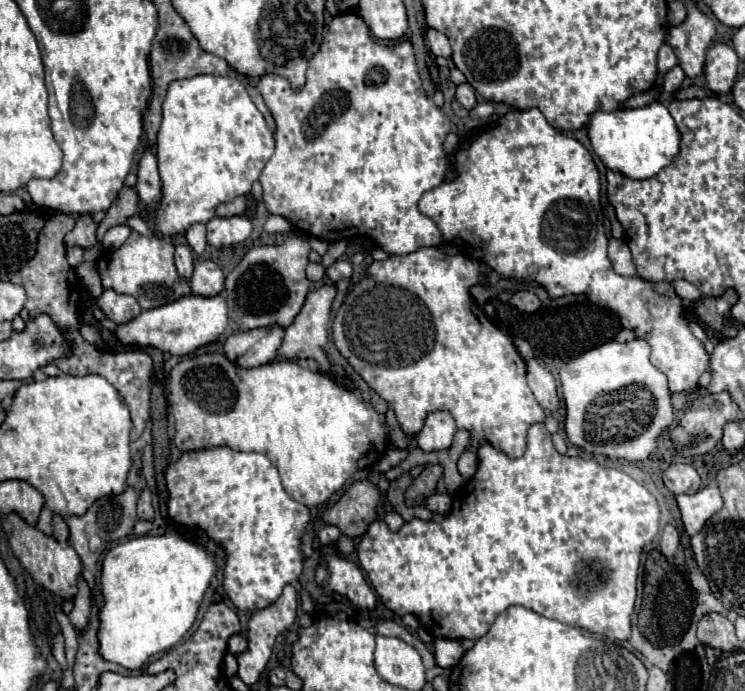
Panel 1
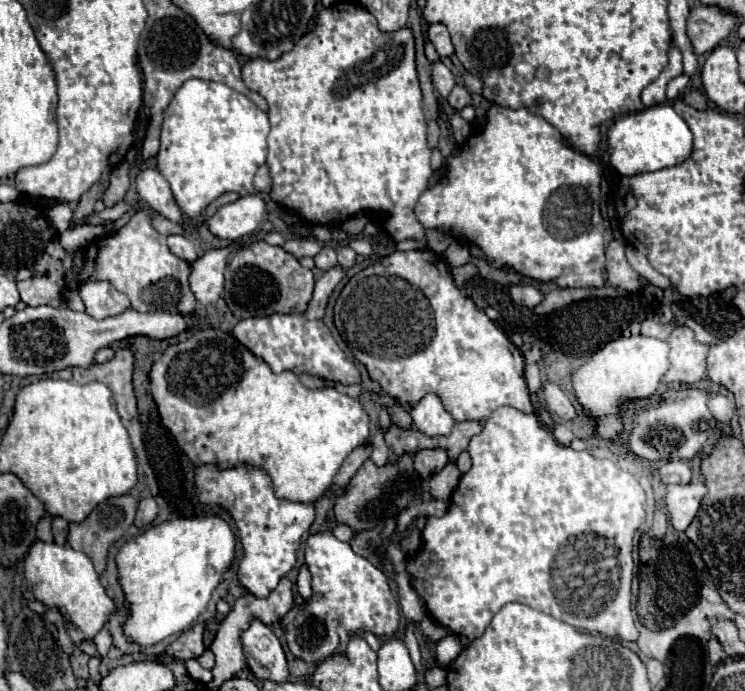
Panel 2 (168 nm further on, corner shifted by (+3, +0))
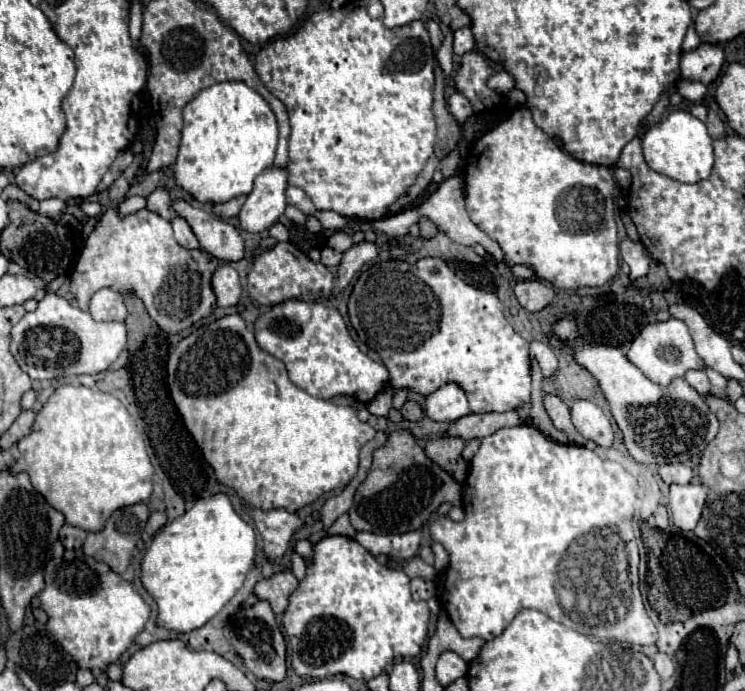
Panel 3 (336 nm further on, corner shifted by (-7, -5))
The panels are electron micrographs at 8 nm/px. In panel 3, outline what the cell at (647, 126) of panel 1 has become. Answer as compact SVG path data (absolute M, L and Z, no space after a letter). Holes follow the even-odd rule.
M671 111L659 123L649 127L641 141L647 165L661 175L681 183L699 183L711 175L713 139L707 133L707 125L687 111Z

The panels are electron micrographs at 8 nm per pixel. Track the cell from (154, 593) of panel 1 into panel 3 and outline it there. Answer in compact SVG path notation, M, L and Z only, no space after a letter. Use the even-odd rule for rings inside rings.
M215 493L207 499L199 499L189 511L181 517L167 523L147 547L143 555L143 571L141 581L145 589L153 595L159 607L159 625L177 633L189 633L201 625L205 625L211 617L215 617L221 607L237 593L243 585L245 575L255 563L257 539L251 525L247 525L237 511L233 509L231 501L223 493Z

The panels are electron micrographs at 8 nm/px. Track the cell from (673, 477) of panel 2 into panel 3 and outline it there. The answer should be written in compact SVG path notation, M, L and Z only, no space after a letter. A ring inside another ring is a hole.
M677 463L677 465L661 465L659 467L659 475L665 483L679 483L679 485L687 485L691 479L693 479L693 469L683 465L683 463Z

